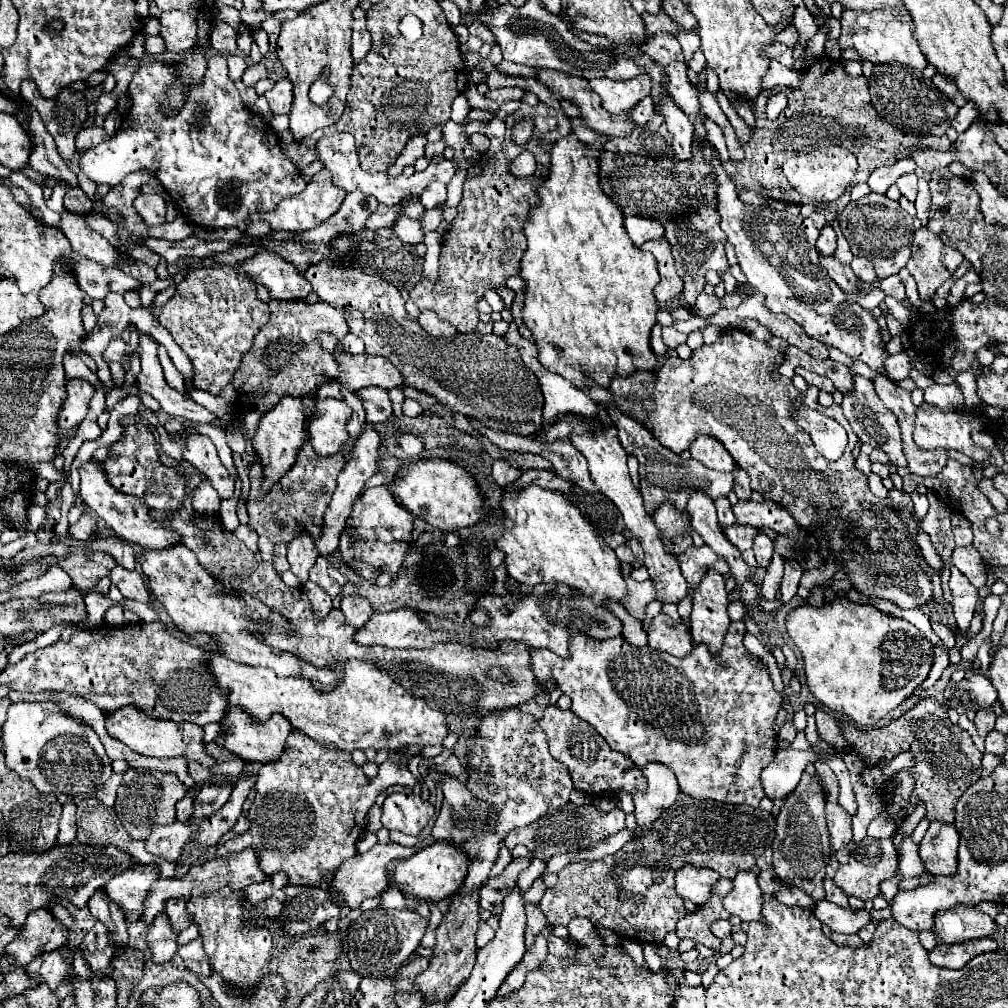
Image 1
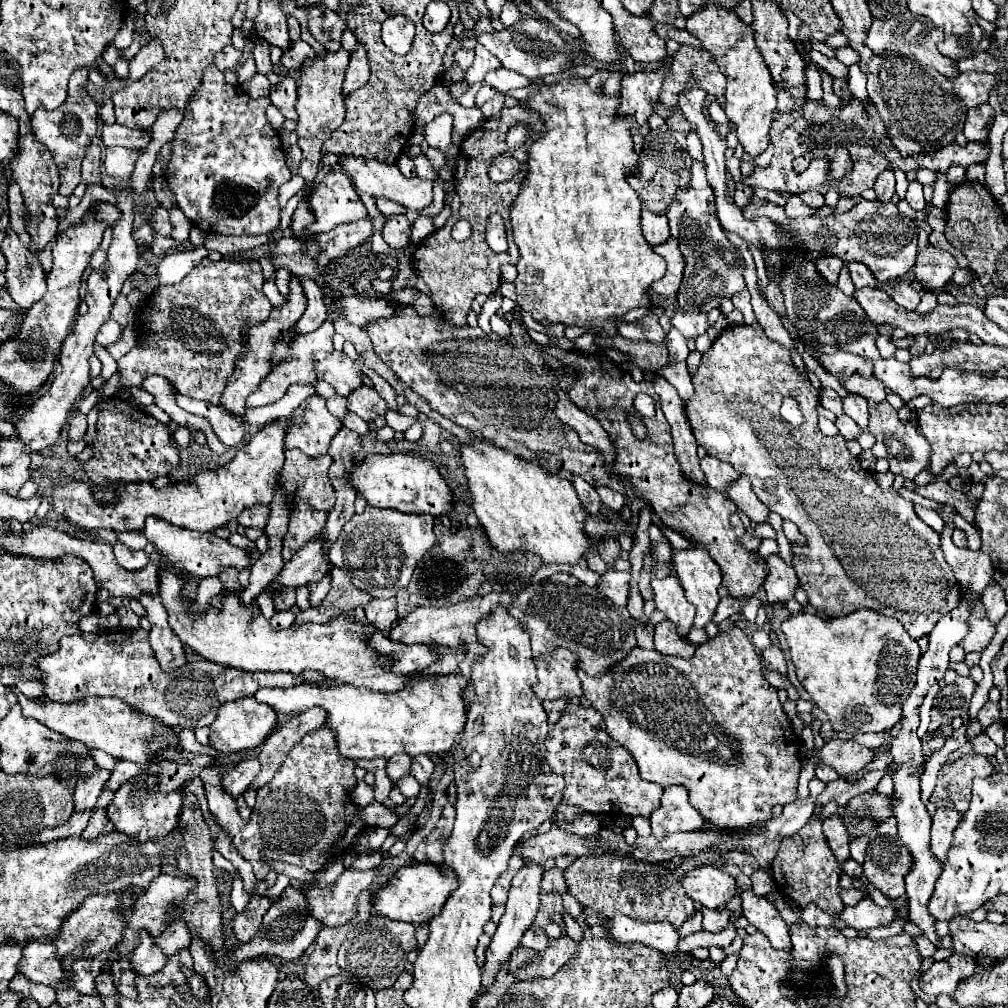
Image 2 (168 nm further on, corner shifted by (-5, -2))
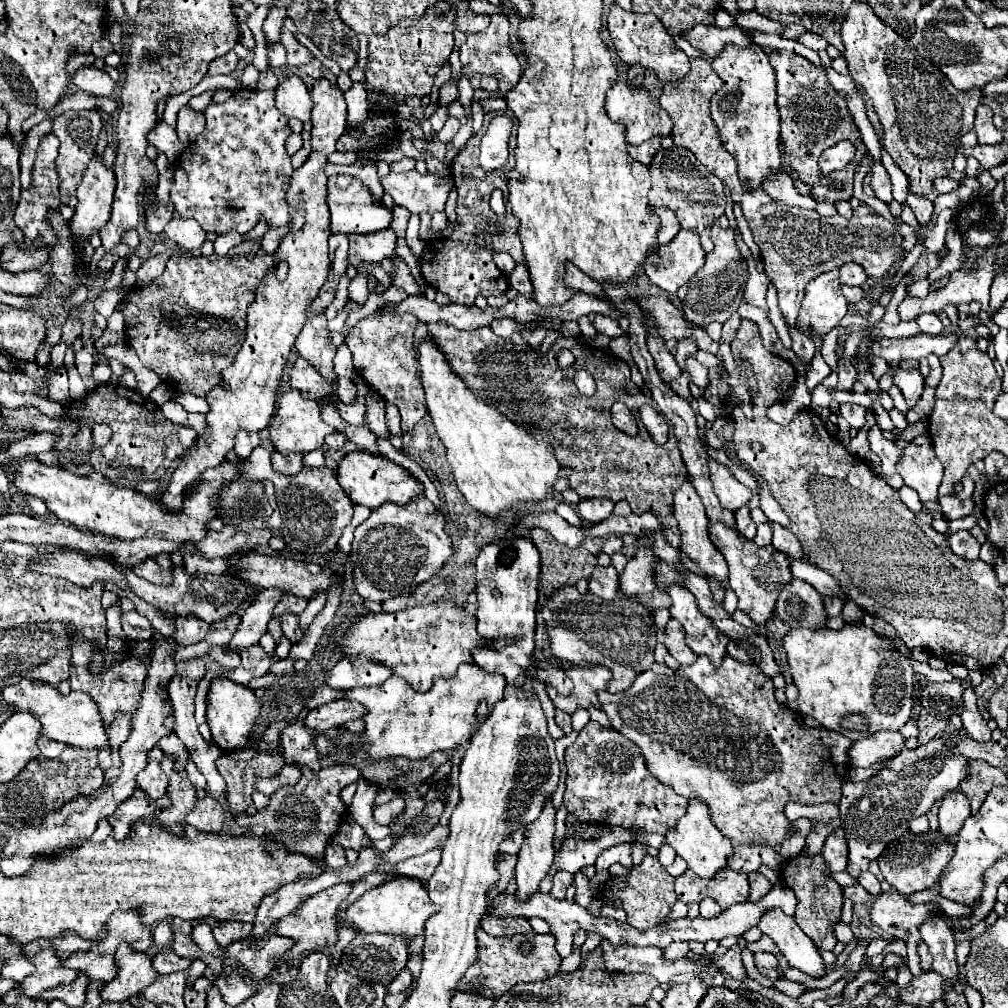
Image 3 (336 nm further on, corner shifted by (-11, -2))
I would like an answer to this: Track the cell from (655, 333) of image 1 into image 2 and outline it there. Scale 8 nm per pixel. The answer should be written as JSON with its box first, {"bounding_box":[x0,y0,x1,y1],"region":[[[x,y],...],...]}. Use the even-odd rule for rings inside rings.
{"bounding_box":[618,314,664,344],"region":[[[648,314],[640,322],[620,324],[618,332],[620,332],[620,336],[624,336],[628,340],[650,340],[650,342],[656,342],[656,344],[664,342],[664,330],[658,324],[656,314]]]}

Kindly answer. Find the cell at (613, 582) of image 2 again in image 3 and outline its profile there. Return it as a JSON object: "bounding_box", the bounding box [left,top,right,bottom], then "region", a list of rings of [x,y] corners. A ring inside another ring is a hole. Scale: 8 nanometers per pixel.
{"bounding_box":[588,566,618,600],"region":[[[596,566],[592,576],[590,576],[590,584],[588,590],[604,600],[614,600],[618,598],[618,574],[614,570],[614,566]]]}

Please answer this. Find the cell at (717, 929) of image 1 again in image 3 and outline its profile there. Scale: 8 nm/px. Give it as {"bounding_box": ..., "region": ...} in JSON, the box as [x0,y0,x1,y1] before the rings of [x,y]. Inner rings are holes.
{"bounding_box":[700,898,722,918],"region":[[[704,898],[704,900],[700,902],[700,916],[702,916],[702,918],[712,918],[712,916],[716,916],[716,914],[720,914],[720,912],[722,912],[722,908],[720,908],[714,900]]]}

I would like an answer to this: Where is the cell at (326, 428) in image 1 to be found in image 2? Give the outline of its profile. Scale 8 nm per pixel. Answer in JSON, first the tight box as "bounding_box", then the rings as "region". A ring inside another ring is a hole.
{"bounding_box":[286,394,342,458],"region":[[[316,394],[306,398],[290,418],[292,426],[286,434],[286,448],[298,448],[312,458],[326,454],[334,434],[342,428],[342,420],[330,414],[326,400]]]}

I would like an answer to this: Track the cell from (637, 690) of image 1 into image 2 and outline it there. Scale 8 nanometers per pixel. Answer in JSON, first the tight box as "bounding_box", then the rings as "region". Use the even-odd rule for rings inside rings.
{"bounding_box":[576,626,800,828],"region":[[[732,626],[732,630],[728,632],[720,632],[716,634],[712,640],[700,644],[696,648],[696,654],[690,660],[684,660],[680,656],[666,656],[660,654],[656,650],[644,650],[644,648],[632,648],[628,652],[628,656],[624,660],[620,660],[616,666],[612,666],[610,670],[606,670],[602,676],[590,678],[584,670],[576,670],[582,688],[584,688],[584,696],[590,700],[592,708],[596,712],[602,714],[606,730],[610,734],[610,738],[614,742],[618,742],[620,746],[624,746],[632,758],[636,760],[638,768],[640,768],[640,776],[648,782],[656,782],[662,788],[672,786],[672,784],[682,784],[688,788],[688,796],[690,796],[690,804],[712,824],[720,826],[720,828],[748,828],[756,822],[766,822],[770,820],[770,810],[776,804],[788,804],[792,800],[796,800],[796,786],[798,786],[798,774],[800,774],[800,762],[798,762],[798,752],[800,752],[800,742],[790,726],[788,716],[782,710],[782,704],[778,702],[778,688],[774,688],[766,676],[764,676],[764,660],[760,656],[760,652],[754,648],[754,644],[750,642],[748,634],[740,628],[740,626]]]}

